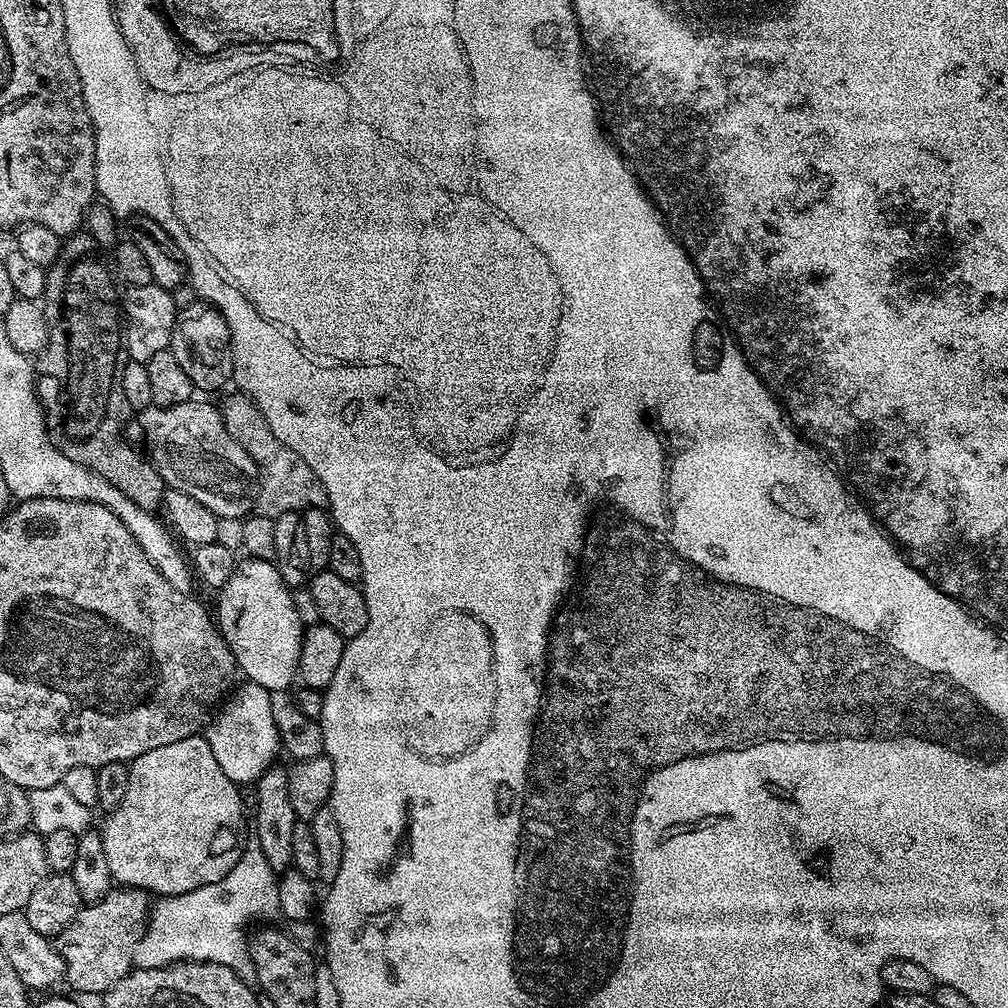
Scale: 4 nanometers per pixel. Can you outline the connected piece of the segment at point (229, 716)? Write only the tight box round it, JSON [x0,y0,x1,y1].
[206,682,282,786]

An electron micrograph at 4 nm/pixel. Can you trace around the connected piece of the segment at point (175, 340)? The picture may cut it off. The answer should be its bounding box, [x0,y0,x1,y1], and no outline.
[170,302,232,392]

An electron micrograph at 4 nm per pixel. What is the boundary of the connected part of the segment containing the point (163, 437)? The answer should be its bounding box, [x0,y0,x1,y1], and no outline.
[139,398,260,520]

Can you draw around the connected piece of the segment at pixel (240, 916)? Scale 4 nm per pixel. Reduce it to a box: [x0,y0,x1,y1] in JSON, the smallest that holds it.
[132,834,279,982]

